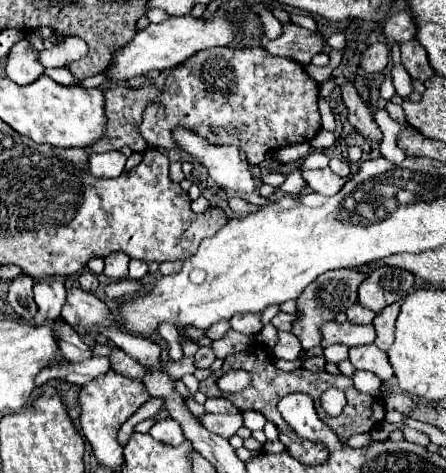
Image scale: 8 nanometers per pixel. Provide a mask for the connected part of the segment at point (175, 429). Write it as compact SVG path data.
M160 419L152 429L150 429L150 435L164 443L164 445L170 445L170 447L178 447L182 441L184 441L184 433L182 433L182 427L180 423L176 423L174 419Z

